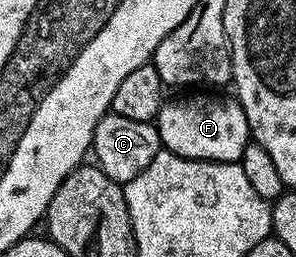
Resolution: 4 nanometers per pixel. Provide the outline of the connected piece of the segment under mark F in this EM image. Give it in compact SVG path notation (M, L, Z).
M188 93L185 99L169 98L161 105L154 126L163 150L187 159L209 159L215 163L239 163L250 132L239 99L219 99L216 93Z

